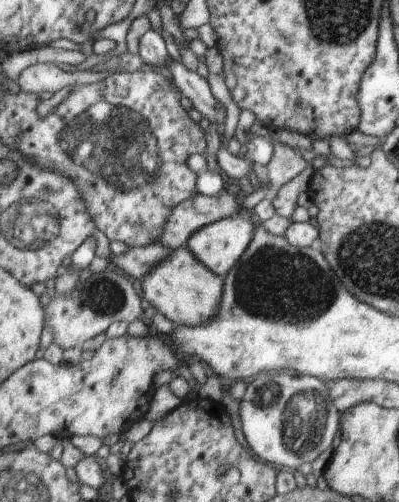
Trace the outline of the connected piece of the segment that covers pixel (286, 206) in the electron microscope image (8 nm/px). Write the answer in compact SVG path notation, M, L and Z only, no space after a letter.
M308 165L308 167L304 168L294 179L291 179L288 183L278 188L271 201L274 214L284 219L291 219L292 213L294 213L296 207L296 197L298 197L298 193L307 191L307 185L313 170L314 169L310 168L310 165Z

